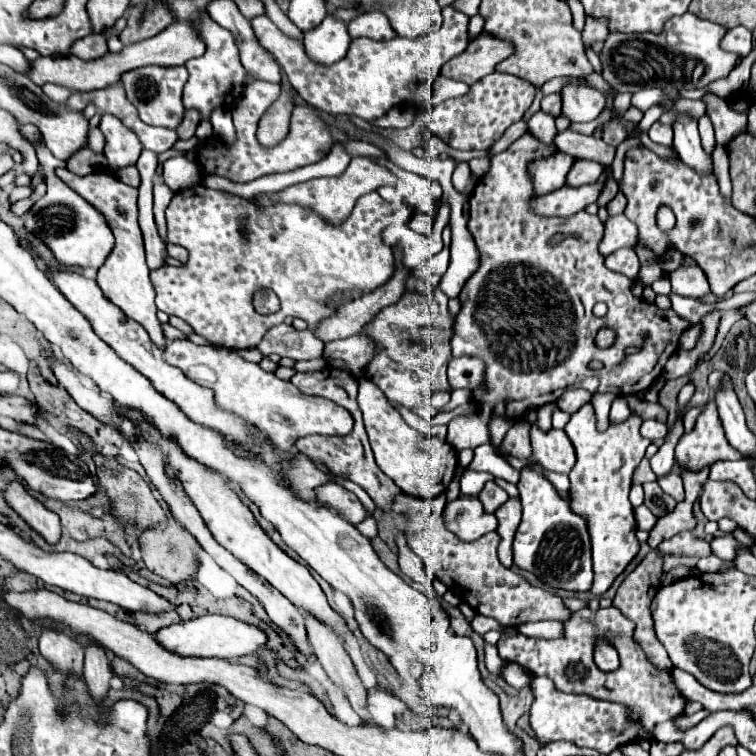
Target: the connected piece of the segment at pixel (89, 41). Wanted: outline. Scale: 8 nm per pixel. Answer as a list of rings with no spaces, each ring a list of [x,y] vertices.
[[[92,34],[92,36],[80,38],[80,40],[74,42],[72,48],[70,48],[70,54],[78,56],[78,58],[84,58],[84,60],[90,60],[90,58],[94,58],[94,56],[102,56],[102,54],[107,51],[107,39],[106,36],[102,34]]]

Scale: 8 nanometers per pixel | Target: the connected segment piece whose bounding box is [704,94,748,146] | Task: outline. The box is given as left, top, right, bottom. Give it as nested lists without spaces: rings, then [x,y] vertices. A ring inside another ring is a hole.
[[[708,94],[704,96],[704,102],[708,104],[708,114],[714,122],[714,130],[716,130],[716,144],[724,146],[726,140],[730,140],[730,136],[736,136],[738,132],[744,132],[748,126],[748,112],[736,112],[728,106],[726,100]]]

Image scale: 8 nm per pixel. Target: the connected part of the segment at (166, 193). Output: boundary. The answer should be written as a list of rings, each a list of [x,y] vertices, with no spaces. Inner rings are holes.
[[[154,180],[154,218],[156,224],[158,224],[158,232],[164,240],[166,240],[165,210],[166,206],[170,204],[172,196],[174,196],[174,192],[166,184]]]

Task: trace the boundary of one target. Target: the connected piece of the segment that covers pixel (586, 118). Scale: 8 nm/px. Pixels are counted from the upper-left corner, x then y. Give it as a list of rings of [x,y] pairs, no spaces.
[[[570,84],[562,90],[562,114],[572,122],[590,122],[604,110],[606,100],[602,92],[580,84]]]

